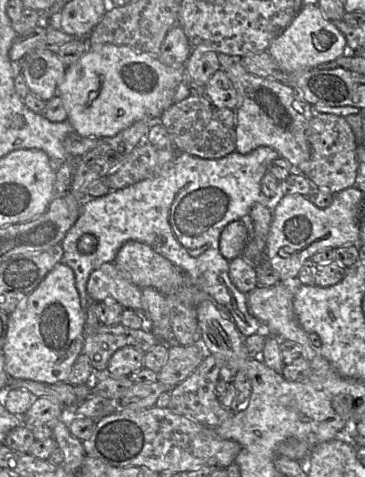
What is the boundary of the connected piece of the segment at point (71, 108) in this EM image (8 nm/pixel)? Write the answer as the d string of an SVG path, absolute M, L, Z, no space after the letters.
M106 44L87 49L73 64L66 67L57 95L67 112L67 122L74 132L85 138L112 137L134 122L144 118L159 118L173 104L173 96L179 83L186 78L183 66L166 66L156 56L135 50L129 46Z

